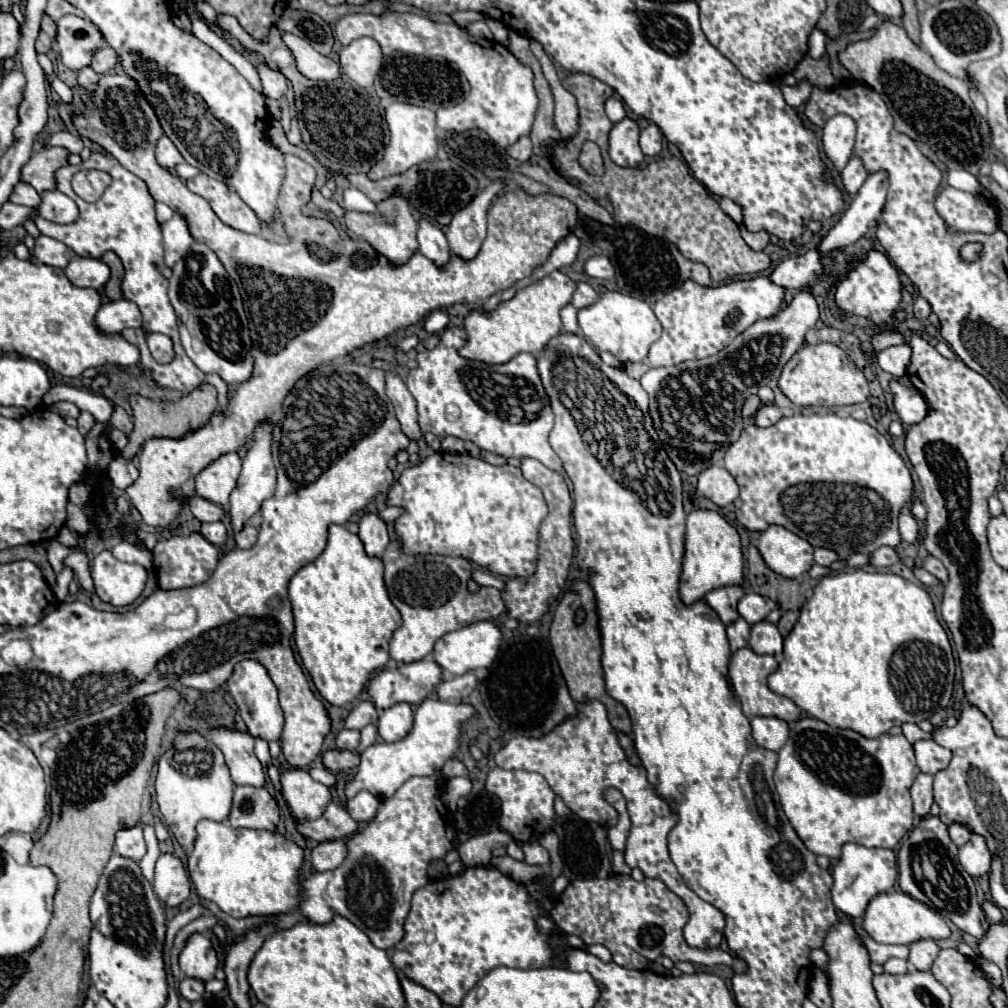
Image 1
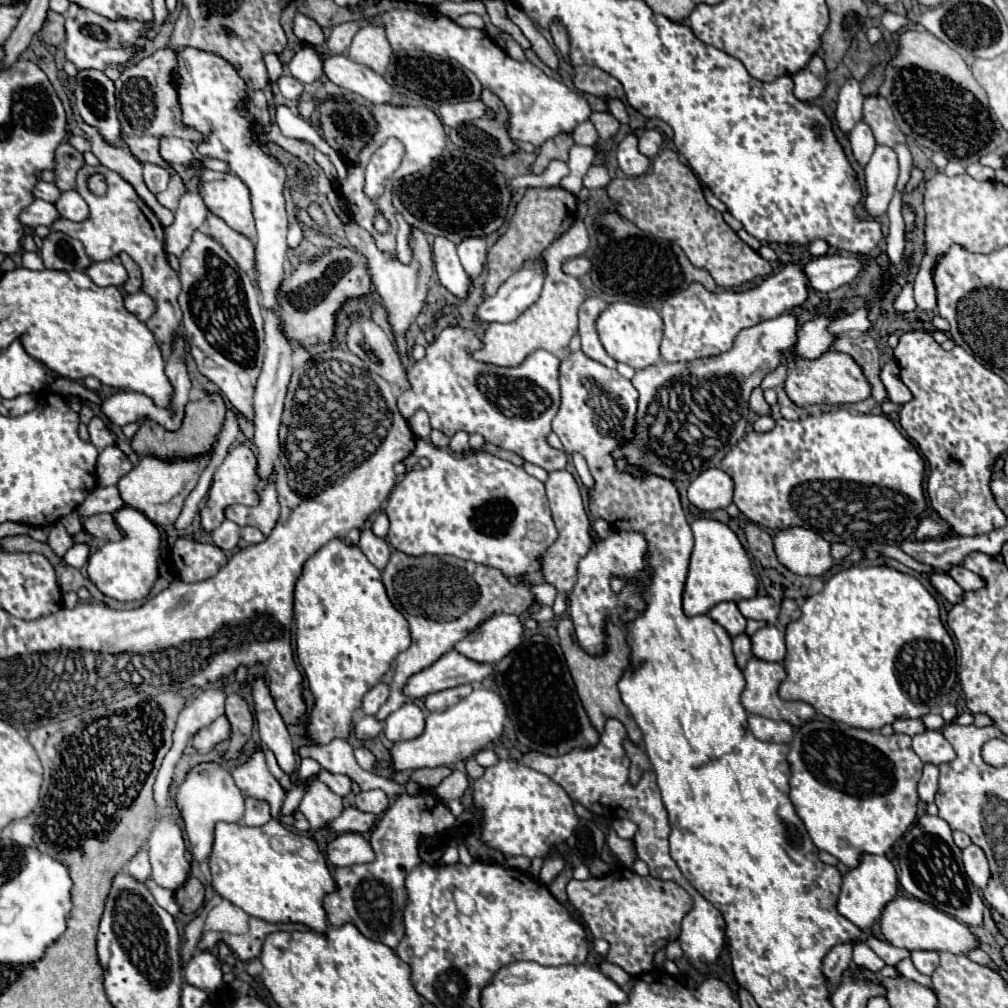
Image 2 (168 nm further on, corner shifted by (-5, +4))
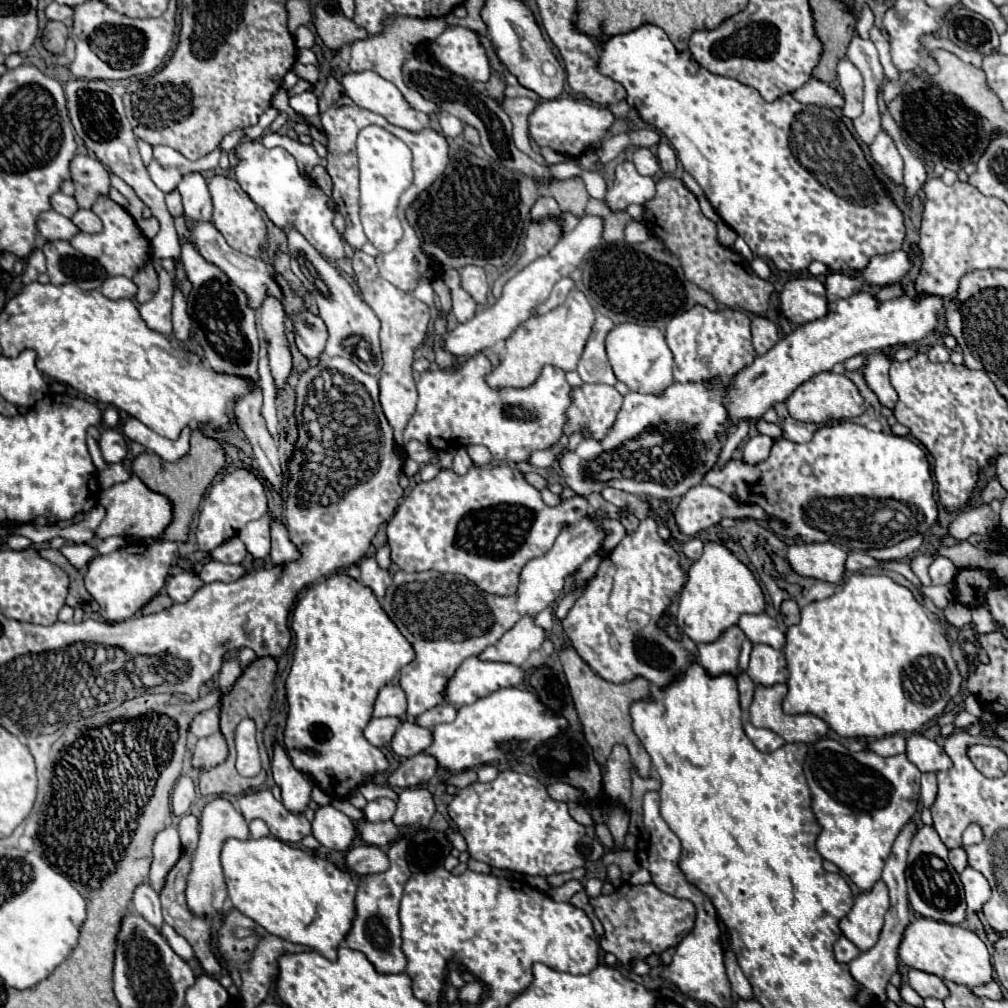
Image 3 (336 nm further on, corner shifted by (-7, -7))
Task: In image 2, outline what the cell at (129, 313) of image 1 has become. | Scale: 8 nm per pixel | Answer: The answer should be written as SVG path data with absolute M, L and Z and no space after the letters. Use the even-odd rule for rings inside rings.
M135 292L125 296L125 308L141 322L147 322L147 318L155 312L155 302L145 292Z

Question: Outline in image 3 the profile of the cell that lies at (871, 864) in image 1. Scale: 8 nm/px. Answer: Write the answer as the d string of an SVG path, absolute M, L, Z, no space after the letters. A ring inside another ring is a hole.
M879 881L871 891L857 895L849 915L841 919L843 935L861 953L869 951L879 941L887 909L889 909L889 893L885 889L885 883Z

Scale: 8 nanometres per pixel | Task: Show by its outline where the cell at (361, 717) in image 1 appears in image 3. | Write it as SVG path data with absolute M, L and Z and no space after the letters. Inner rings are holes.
M389 683L385 685L375 701L375 717L403 717L407 711L407 699L405 699L405 691L401 689L401 685L397 683Z

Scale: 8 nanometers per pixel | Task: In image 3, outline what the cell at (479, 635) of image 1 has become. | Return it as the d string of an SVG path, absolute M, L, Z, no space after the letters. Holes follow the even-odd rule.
M523 617L513 629L509 629L497 645L487 647L479 657L483 661L503 661L523 665L531 651L539 649L547 639L547 631L535 623L535 617Z

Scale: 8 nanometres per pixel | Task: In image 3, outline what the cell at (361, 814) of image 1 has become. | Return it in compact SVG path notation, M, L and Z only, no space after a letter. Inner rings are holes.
M381 797L381 799L367 803L367 807L363 811L365 811L367 821L389 821L395 813L395 803L387 797Z

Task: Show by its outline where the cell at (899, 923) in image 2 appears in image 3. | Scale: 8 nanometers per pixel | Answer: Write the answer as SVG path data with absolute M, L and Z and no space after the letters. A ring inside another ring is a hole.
M925 917L915 919L905 929L905 935L899 947L899 959L911 969L933 973L941 979L953 981L957 985L965 985L969 989L993 981L993 969L989 961L991 957L985 943L973 931L961 925L949 925L949 923L941 923Z

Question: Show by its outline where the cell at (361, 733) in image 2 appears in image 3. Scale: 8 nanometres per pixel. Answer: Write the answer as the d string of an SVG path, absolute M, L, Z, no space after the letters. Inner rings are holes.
M373 717L365 727L365 739L375 747L385 747L391 743L399 725L397 717Z

